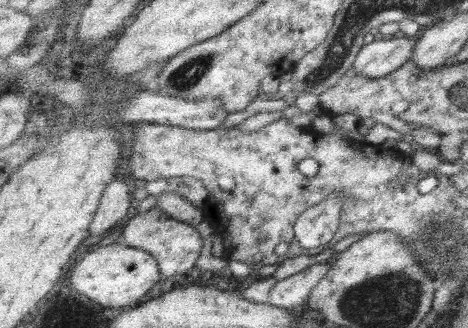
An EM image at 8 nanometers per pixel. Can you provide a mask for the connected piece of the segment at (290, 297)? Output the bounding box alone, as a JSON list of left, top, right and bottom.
[270,259,332,309]

